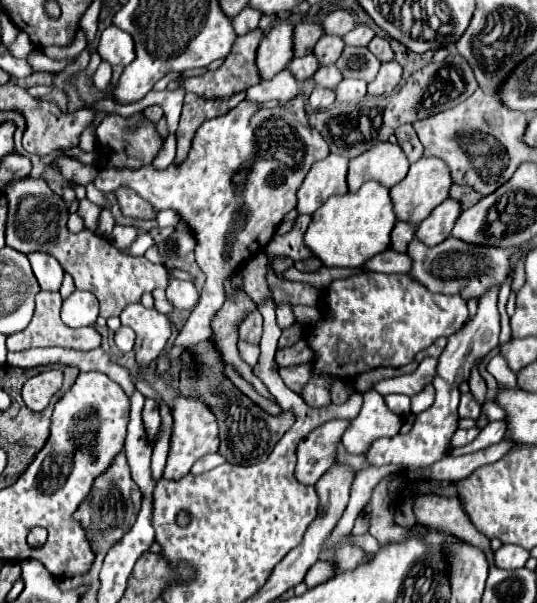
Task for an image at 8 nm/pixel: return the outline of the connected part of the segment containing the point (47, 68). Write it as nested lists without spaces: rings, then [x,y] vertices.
[[[35,49],[29,54],[27,58],[28,64],[34,72],[49,72],[56,73],[62,71],[68,64],[75,59],[54,60],[45,56],[42,52]]]

